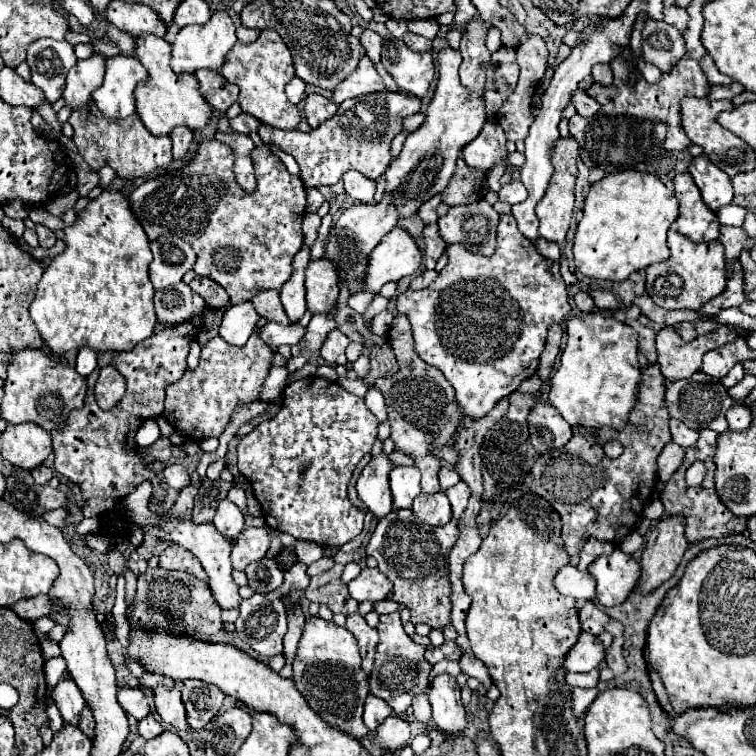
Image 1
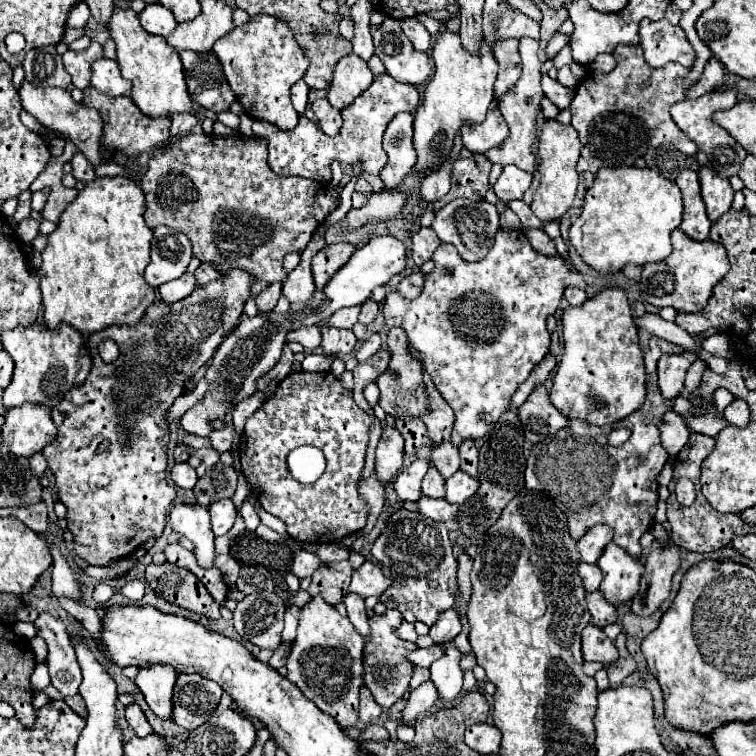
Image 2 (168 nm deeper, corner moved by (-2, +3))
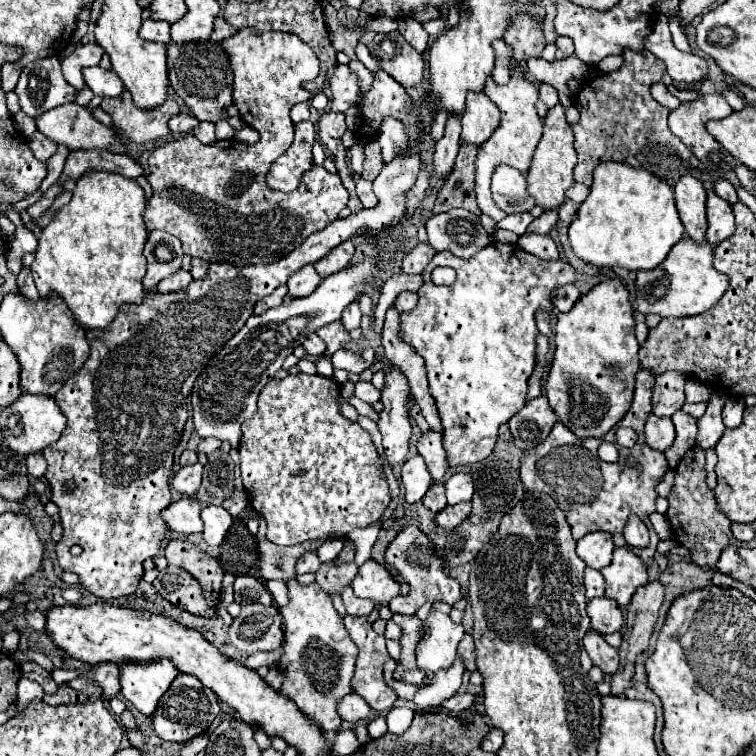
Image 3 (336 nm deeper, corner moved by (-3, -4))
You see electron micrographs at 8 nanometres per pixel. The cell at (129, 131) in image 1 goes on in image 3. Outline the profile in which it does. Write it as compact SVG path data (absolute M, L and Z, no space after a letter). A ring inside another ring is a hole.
M124 89L116 99L104 97L100 107L112 117L114 127L120 127L120 131L134 143L148 143L166 137L170 133L168 121L180 111L178 103L172 97L168 97L164 105L156 109L140 109L132 103L128 89Z

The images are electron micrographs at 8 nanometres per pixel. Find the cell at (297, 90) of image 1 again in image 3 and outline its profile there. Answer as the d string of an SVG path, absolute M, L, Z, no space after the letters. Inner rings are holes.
M298 103L298 105L294 105L294 107L290 109L290 119L292 119L294 123L306 121L308 117L310 117L310 107L308 107L308 103Z

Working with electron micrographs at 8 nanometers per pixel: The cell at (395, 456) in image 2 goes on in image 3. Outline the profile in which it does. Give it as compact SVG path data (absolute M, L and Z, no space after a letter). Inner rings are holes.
M392 367L386 373L382 399L380 399L384 409L378 413L382 445L390 465L398 465L406 461L408 439L412 433L412 425L408 417L408 397L410 397L408 379L404 379L398 367Z

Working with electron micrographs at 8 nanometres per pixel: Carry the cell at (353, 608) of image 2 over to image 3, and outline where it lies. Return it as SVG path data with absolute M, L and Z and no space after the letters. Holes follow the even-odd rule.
M350 585L344 587L342 601L344 601L344 607L346 607L346 613L348 613L348 615L370 615L372 609L376 607L376 603L372 603L370 599L360 599L360 597L356 597Z

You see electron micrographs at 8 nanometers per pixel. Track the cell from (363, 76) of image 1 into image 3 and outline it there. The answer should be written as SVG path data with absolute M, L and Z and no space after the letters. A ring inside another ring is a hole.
M336 65L332 77L330 77L330 109L332 111L348 111L354 99L358 97L358 77L348 69L348 65Z

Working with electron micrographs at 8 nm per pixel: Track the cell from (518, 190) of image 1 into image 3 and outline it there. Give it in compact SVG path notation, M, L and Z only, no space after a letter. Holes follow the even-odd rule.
M508 165L496 167L490 191L494 203L506 211L506 215L528 213L536 205L536 201L526 193L526 177Z

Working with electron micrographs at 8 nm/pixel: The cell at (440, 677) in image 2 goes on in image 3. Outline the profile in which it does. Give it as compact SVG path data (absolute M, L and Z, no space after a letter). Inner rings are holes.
M430 611L422 621L422 633L416 645L418 667L424 671L448 669L456 657L456 647L464 637L464 627L440 611Z

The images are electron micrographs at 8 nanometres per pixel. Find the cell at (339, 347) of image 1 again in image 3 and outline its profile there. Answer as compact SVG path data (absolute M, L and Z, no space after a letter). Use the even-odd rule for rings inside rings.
M340 321L330 323L330 325L324 325L316 333L326 343L326 355L332 355L334 351L344 349L350 343L350 335L348 335L348 331L344 331L344 325Z

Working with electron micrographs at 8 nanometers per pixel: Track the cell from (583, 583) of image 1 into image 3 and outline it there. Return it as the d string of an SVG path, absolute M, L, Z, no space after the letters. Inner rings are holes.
M586 567L584 587L586 587L586 599L602 597L602 595L604 595L604 579L602 579L602 573L596 571L596 569Z

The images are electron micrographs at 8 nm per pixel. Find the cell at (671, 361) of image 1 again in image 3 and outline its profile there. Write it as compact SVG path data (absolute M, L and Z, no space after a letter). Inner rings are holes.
M676 371L658 375L652 391L652 413L656 417L672 417L684 405L684 385L686 377Z

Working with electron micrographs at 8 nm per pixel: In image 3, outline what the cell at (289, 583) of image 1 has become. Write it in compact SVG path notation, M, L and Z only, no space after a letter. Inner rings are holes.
M304 553L298 563L296 563L296 573L302 575L302 573L316 573L320 567L320 559L316 553Z

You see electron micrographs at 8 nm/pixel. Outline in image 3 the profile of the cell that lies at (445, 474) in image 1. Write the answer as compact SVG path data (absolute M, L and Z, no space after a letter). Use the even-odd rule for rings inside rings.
M436 431L422 433L420 439L416 441L416 449L424 457L434 481L440 481L446 475L446 471L450 469L446 463L446 451L442 447L442 435Z

